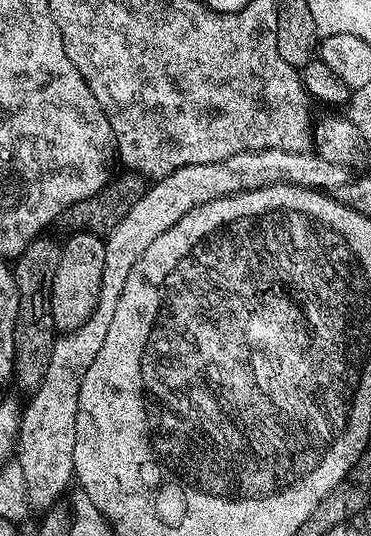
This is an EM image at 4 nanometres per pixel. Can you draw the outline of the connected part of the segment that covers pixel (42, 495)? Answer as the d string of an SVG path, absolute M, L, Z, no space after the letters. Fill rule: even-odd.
M273 147L236 153L219 163L184 165L184 169L176 169L147 186L144 197L140 197L140 201L128 209L124 221L120 221L120 225L116 225L116 229L105 236L103 284L100 285L98 302L89 308L89 315L79 328L55 338L48 369L44 369L44 377L29 396L30 400L25 400L16 462L20 465L22 485L32 507L51 508L55 504L53 502L62 494L63 498L75 482L76 413L80 385L84 385L84 373L88 373L88 365L96 361L96 353L100 353L104 337L108 337L108 325L112 325L112 317L116 317L116 301L120 301L120 293L124 293L124 284L128 282L128 273L132 273L132 265L140 261L144 249L148 249L148 245L152 245L160 233L172 229L172 225L176 225L184 213L208 201L273 183L295 183L297 187L313 187L330 193L352 178L351 172L346 171L349 170L343 164L324 161L324 157L315 155L310 149L289 151L283 147Z

